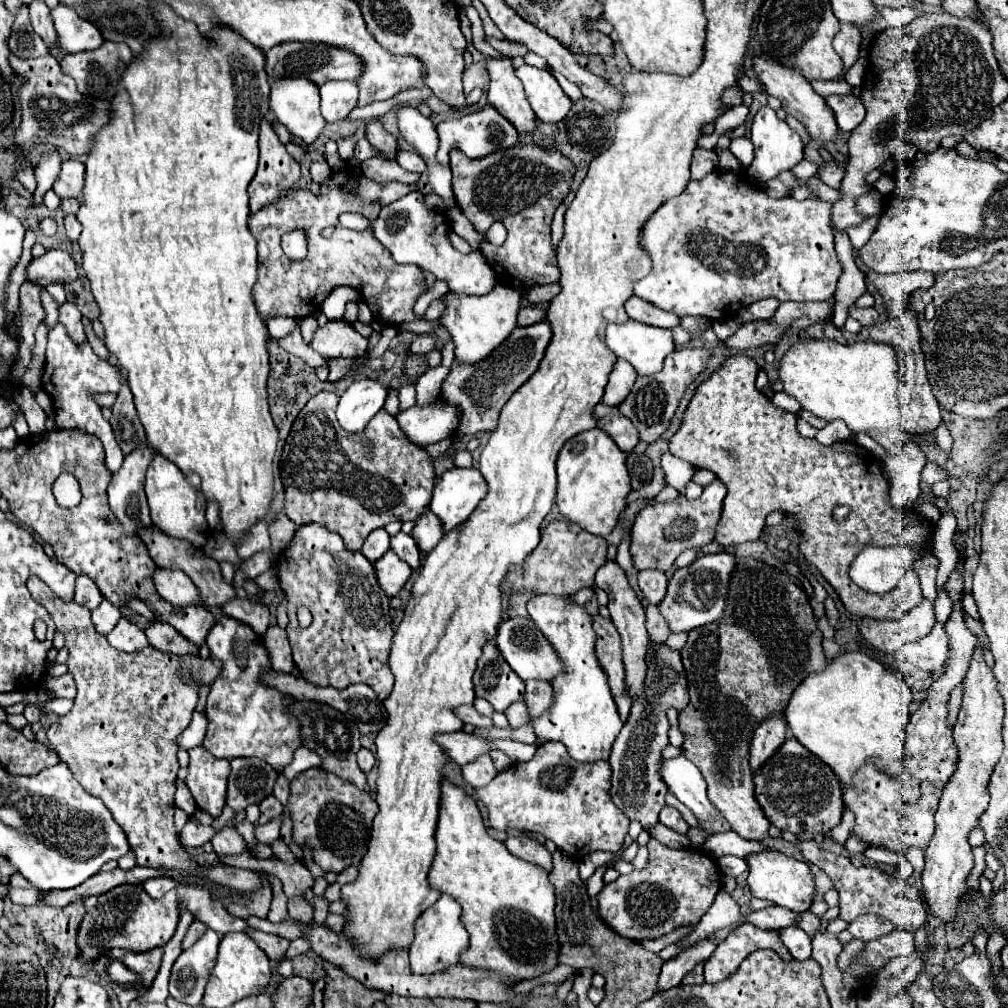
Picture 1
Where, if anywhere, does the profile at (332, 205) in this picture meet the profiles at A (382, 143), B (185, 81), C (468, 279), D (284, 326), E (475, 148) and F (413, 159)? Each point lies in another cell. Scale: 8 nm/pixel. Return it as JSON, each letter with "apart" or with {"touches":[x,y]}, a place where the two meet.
{"A":"apart","B":{"touches":[257,268]},"C":{"touches":[391,254]},"D":{"touches":[281,315]},"E":"apart","F":"apart"}

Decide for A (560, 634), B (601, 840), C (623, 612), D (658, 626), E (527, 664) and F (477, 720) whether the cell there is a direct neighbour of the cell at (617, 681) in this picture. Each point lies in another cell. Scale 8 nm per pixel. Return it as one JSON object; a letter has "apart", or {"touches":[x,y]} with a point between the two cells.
{"A":{"touches":[598,660]},"B":"apart","C":{"touches":[622,652]},"D":"apart","E":"apart","F":"apart"}

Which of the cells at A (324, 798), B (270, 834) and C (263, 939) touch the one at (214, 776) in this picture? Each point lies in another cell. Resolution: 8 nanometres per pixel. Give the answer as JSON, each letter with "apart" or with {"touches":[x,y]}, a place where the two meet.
{"A":"apart","B":"apart","C":"apart"}

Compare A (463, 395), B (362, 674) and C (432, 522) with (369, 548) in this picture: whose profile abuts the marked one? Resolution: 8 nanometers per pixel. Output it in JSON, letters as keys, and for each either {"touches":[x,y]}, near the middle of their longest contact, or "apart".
{"A":"apart","B":{"touches":[366,558]},"C":"apart"}

